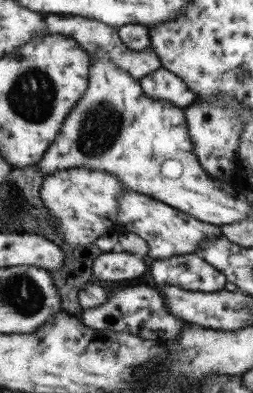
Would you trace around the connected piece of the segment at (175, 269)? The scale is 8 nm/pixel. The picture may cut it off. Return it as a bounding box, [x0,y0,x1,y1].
[148,253,224,291]

